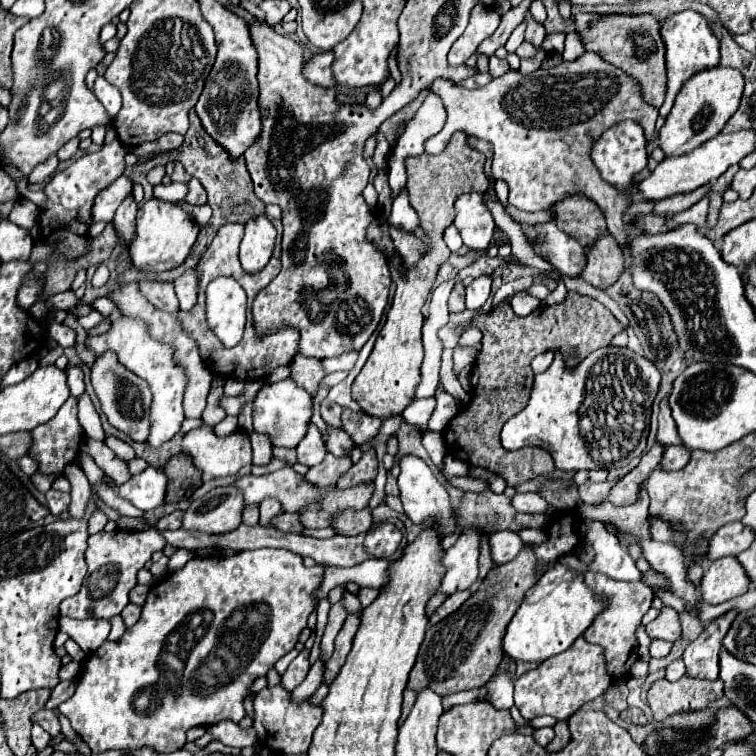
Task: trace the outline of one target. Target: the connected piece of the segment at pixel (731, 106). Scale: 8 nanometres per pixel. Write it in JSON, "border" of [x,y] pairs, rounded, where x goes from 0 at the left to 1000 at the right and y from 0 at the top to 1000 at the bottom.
{"border":[[[947,87],[918,98],[897,122],[892,140],[878,167],[873,169],[873,196],[878,198],[878,204],[899,206],[899,204],[915,201],[921,193],[947,180],[958,169],[963,156],[971,151],[971,146],[976,143],[981,116],[984,116],[984,103],[979,93],[971,93],[971,90]]]}

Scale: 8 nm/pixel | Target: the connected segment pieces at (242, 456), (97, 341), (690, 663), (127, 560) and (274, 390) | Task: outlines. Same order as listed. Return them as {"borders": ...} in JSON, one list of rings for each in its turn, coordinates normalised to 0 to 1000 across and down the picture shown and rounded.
{"borders":[[[[270,561],[265,566],[257,566],[257,569],[243,574],[241,598],[254,603],[259,619],[267,624],[267,640],[272,640],[283,632],[294,632],[294,630],[315,630],[317,622],[333,611],[332,586],[328,574],[323,574],[320,569],[312,569],[302,577],[286,577],[283,566],[275,566]]],[[[161,418],[156,426],[148,429],[148,434],[140,442],[132,444],[122,444],[116,447],[116,458],[130,468],[135,468],[138,463],[151,463],[156,468],[156,476],[175,489],[177,495],[183,495],[185,500],[190,500],[201,516],[201,537],[198,537],[198,577],[196,577],[196,587],[209,593],[217,585],[222,585],[235,569],[238,561],[243,556],[243,545],[241,545],[241,521],[243,521],[243,511],[246,511],[246,497],[238,489],[238,484],[233,484],[233,479],[228,476],[228,466],[220,458],[212,458],[212,452],[198,450],[196,447],[196,460],[193,460],[193,431],[185,423],[175,423],[169,418]]],[[[963,807],[960,812],[950,815],[939,825],[934,825],[931,836],[905,860],[902,870],[907,876],[907,892],[947,899],[950,897],[950,870],[958,839],[963,828],[974,820],[976,807]]],[[[206,698],[177,704],[177,701],[153,701],[153,704],[130,704],[116,712],[114,746],[116,762],[108,772],[108,780],[79,799],[79,812],[93,817],[140,817],[159,812],[161,804],[172,796],[169,783],[180,775],[183,754],[201,738],[206,728],[217,725],[217,712]]],[[[386,500],[362,505],[362,508],[349,508],[339,524],[339,529],[333,532],[333,550],[336,550],[336,569],[339,571],[349,571],[357,577],[362,590],[392,590],[405,569],[407,569],[407,558],[413,553],[413,524],[392,511],[392,505]]]]}

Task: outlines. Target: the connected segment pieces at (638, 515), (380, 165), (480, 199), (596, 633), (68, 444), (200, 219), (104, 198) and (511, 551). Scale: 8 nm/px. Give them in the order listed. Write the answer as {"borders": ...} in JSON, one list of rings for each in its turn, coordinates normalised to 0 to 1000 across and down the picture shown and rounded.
{"borders":[[[[847,643],[844,664],[839,664],[828,672],[817,672],[807,664],[796,664],[791,669],[770,667],[765,675],[772,685],[780,685],[780,688],[796,688],[796,690],[807,688],[823,701],[823,706],[836,709],[839,717],[831,720],[828,728],[839,741],[844,741],[844,738],[852,735],[849,728],[847,728],[847,717],[862,714],[860,690],[857,690],[857,667],[860,667],[860,659],[857,659],[857,651],[854,651],[854,643]]],[[[495,177],[495,183],[497,183],[500,190],[497,190],[497,198],[495,198],[495,206],[492,206],[492,217],[495,217],[495,222],[503,228],[503,225],[511,222],[516,190],[513,190],[513,185],[511,185],[508,177]]],[[[611,257],[603,265],[601,299],[608,304],[611,317],[624,331],[640,331],[651,320],[656,304],[651,280],[643,275],[640,257]]],[[[778,757],[772,770],[788,786],[788,791],[799,788],[804,794],[802,804],[791,812],[788,823],[783,823],[783,828],[772,836],[772,844],[780,851],[796,854],[802,882],[804,890],[810,892],[810,897],[831,894],[833,881],[844,873],[844,849],[841,849],[839,836],[841,836],[849,815],[860,804],[865,786],[862,786],[862,780],[857,780],[857,775],[852,775],[852,770],[817,770],[799,759]]],[[[93,524],[90,532],[85,532],[85,537],[79,540],[79,548],[69,553],[69,558],[61,558],[61,563],[50,563],[48,569],[42,569],[42,590],[37,595],[37,603],[50,611],[53,627],[79,627],[85,616],[95,614],[103,606],[111,577],[111,566],[103,558],[103,532],[98,524]]],[[[235,267],[243,278],[249,278],[249,283],[265,296],[265,299],[270,299],[275,291],[278,291],[278,286],[280,286],[280,275],[275,272],[275,270],[270,270],[270,272],[254,272],[254,270],[246,270],[246,267]]],[[[159,233],[153,241],[148,241],[143,249],[138,249],[122,272],[122,288],[124,294],[146,294],[151,288],[153,275],[159,267],[175,254],[175,241],[167,233]]],[[[661,701],[661,704],[651,704],[646,709],[646,722],[648,722],[648,735],[651,743],[656,749],[669,746],[675,741],[680,741],[685,735],[685,730],[690,728],[693,717],[688,714],[688,709],[677,701]]]]}

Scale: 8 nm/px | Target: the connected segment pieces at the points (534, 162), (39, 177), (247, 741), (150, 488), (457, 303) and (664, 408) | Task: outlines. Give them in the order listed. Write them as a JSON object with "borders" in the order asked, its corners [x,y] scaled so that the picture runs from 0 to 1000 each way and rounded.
{"borders":[[[[775,69],[765,79],[743,82],[728,93],[712,90],[696,101],[690,101],[688,95],[672,95],[667,101],[653,103],[640,116],[630,116],[630,119],[616,119],[608,111],[601,114],[595,106],[587,106],[587,103],[574,106],[571,119],[582,124],[593,146],[593,159],[590,159],[590,167],[577,180],[561,188],[563,204],[587,201],[587,193],[595,188],[603,172],[611,172],[619,180],[646,185],[653,190],[651,230],[653,235],[664,235],[672,241],[675,246],[672,267],[677,272],[693,280],[709,280],[709,278],[728,275],[733,267],[743,265],[751,257],[772,257],[796,275],[802,291],[807,294],[804,307],[825,328],[825,320],[831,320],[831,307],[825,302],[825,278],[831,275],[833,262],[794,235],[794,228],[780,212],[780,193],[802,169],[828,156],[847,161],[857,188],[862,185],[870,143],[852,132],[847,111],[833,98],[825,98],[825,93],[810,87],[807,82],[799,82],[788,69]]],[[[63,209],[61,214],[56,214],[53,220],[48,220],[45,222],[45,228],[40,230],[40,235],[37,235],[37,241],[40,243],[48,243],[48,241],[57,242],[61,237],[63,237],[71,228],[74,228],[74,222],[77,222],[77,209]]],[[[294,952],[286,955],[275,963],[275,968],[283,974],[283,979],[291,979],[299,987],[310,987],[310,989],[323,989],[323,987],[336,987],[341,981],[336,963],[320,966],[312,955],[307,952]]],[[[196,616],[185,627],[177,627],[156,646],[156,656],[169,661],[185,675],[201,675],[217,664],[222,632],[214,622]]],[[[606,373],[598,381],[598,389],[593,397],[593,407],[597,413],[608,413],[615,409],[616,381],[611,378],[611,373]]],[[[878,526],[873,532],[873,550],[870,550],[870,577],[868,582],[878,590],[889,590],[889,587],[902,587],[899,577],[894,574],[894,561],[889,558],[889,548],[884,542],[884,526]]]]}

